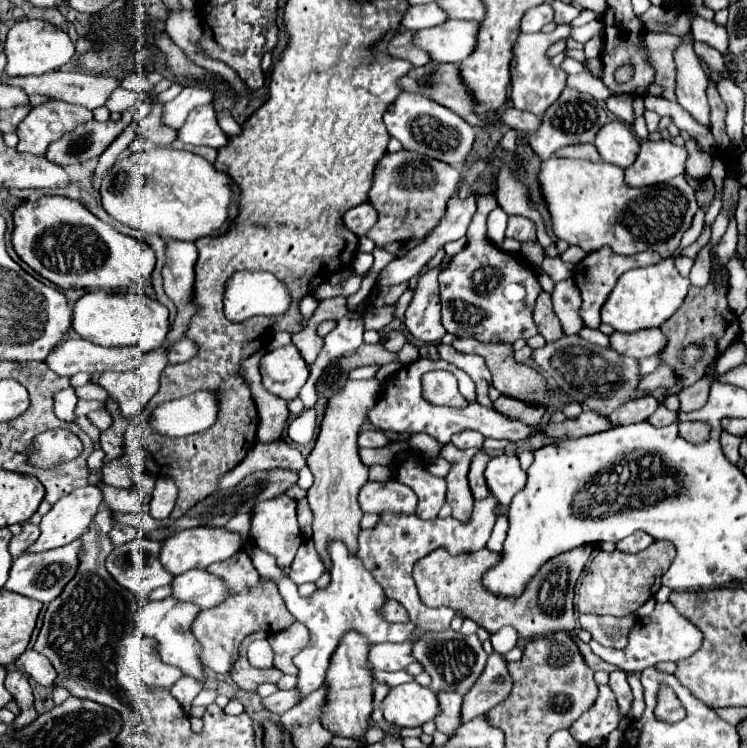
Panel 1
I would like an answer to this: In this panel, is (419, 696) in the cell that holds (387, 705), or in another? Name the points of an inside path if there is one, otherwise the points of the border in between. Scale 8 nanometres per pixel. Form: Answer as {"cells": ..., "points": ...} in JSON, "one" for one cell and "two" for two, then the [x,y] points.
{"cells":"one","points":[[414,702]]}

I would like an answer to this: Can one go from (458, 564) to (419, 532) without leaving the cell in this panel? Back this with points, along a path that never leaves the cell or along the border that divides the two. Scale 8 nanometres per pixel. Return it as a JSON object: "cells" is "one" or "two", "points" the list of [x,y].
{"cells":"two","points":[[413,578],[412,570],[414,569],[414,564],[437,549],[447,548],[451,555],[460,555],[461,553],[474,553],[486,548]]}

